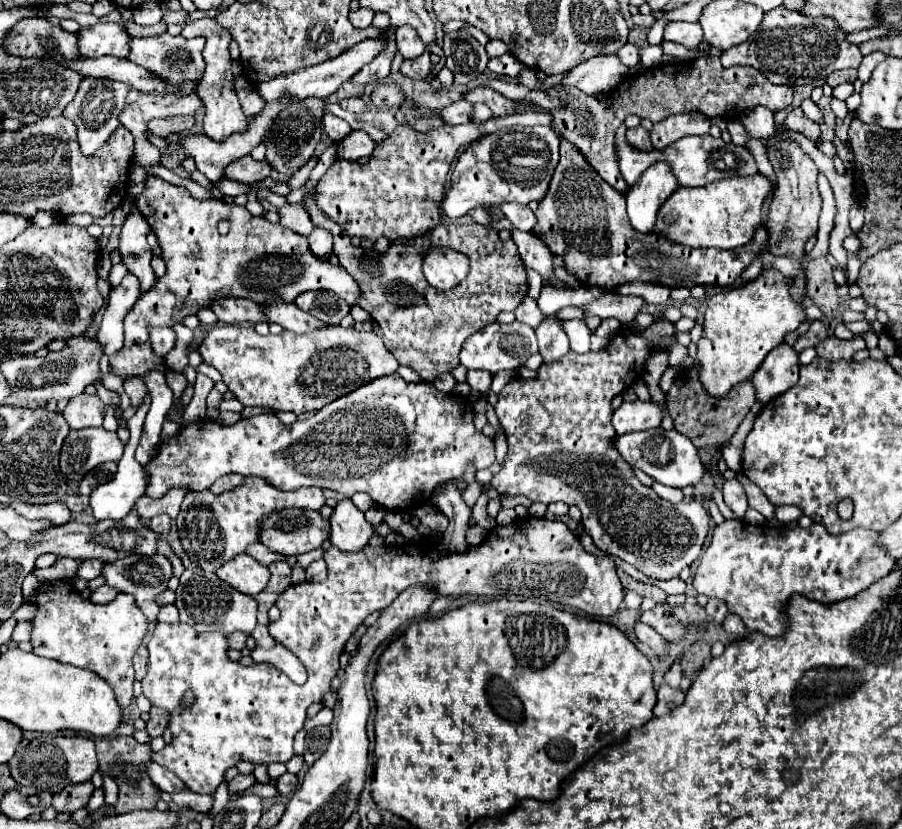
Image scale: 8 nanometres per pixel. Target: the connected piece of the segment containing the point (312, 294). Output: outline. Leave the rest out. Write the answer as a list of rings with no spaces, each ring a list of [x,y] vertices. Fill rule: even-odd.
[[[305,291],[295,299],[295,303],[303,311],[327,323],[339,323],[351,311],[351,305],[333,295],[333,291]]]

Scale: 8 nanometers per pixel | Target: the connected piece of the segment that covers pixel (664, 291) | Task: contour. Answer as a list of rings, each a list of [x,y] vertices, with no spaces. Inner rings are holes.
[[[625,283],[617,289],[617,293],[641,297],[649,305],[665,305],[669,299],[669,289],[655,283]]]

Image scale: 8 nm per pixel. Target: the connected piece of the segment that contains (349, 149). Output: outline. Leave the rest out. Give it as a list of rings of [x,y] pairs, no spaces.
[[[351,131],[339,147],[339,157],[347,159],[347,161],[355,161],[359,157],[367,157],[371,155],[375,149],[375,141],[365,133],[365,131]]]

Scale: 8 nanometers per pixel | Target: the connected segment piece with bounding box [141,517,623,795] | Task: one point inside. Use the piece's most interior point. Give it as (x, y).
(240, 713)

